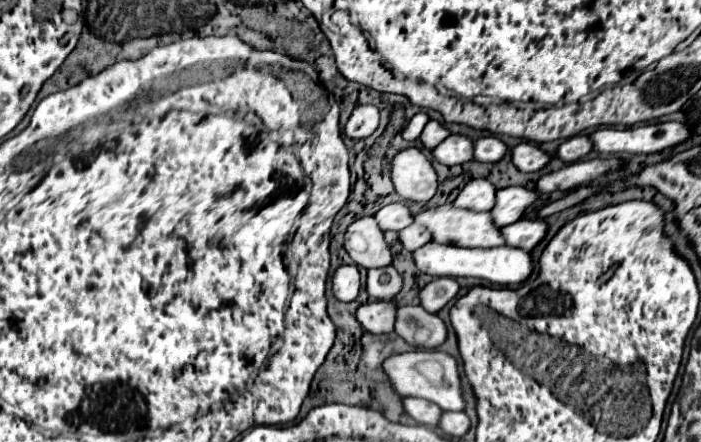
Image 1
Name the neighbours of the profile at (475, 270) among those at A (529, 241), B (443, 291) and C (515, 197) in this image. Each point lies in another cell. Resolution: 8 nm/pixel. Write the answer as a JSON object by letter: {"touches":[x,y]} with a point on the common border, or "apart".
{"A":{"touches":[516,247]},"B":{"touches":[445,276]},"C":"apart"}

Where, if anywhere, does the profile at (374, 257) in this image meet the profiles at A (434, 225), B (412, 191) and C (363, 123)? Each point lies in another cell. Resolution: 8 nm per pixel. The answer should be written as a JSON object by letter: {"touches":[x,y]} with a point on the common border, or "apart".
{"A":"apart","B":"apart","C":"apart"}

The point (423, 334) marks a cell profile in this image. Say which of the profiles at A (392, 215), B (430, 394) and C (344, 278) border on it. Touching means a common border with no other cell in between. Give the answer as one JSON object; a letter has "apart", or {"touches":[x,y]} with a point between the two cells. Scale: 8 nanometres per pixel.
{"A":"apart","B":{"touches":[427,349]},"C":"apart"}

